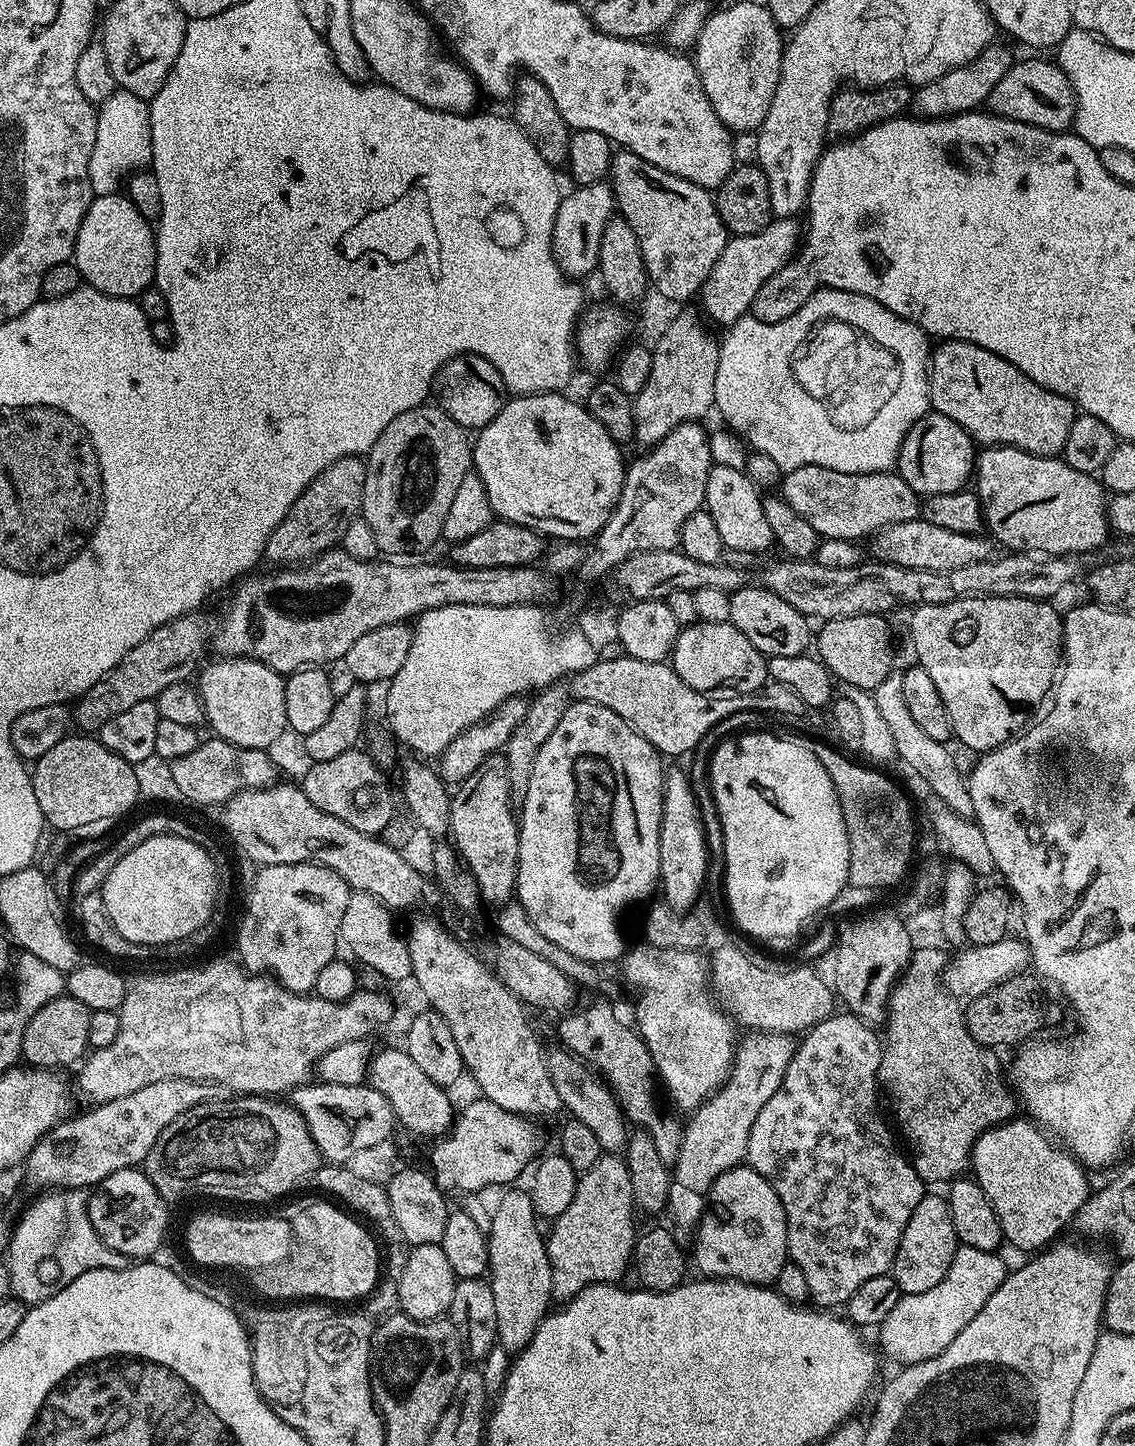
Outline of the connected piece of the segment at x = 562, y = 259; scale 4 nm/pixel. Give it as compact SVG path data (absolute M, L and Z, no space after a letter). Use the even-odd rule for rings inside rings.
M599 180L593 184L581 184L573 187L573 192L565 191L560 198L558 214L554 218L554 230L552 231L552 253L558 262L558 266L564 272L564 275L573 281L583 281L583 276L588 276L597 271L600 263L600 243L602 234L608 221L612 219L617 211L616 196L612 193L611 183Z

